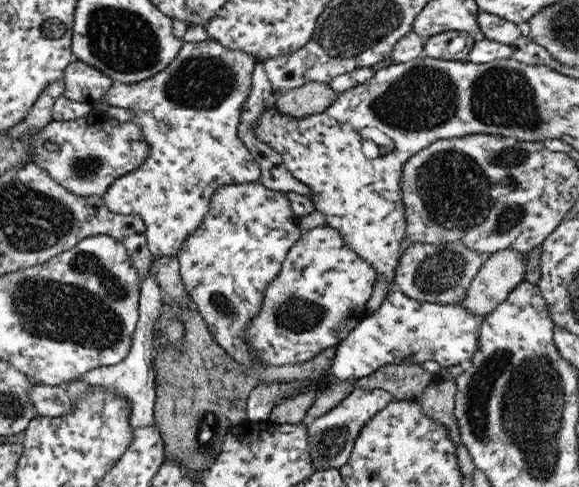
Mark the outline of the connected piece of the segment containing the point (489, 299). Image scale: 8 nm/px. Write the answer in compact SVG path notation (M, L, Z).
M504 249L485 257L484 265L479 269L473 281L470 282L466 298L458 304L466 307L472 315L485 316L494 311L506 301L508 294L526 279L526 263L528 261L526 255L527 253L520 253L514 249Z

